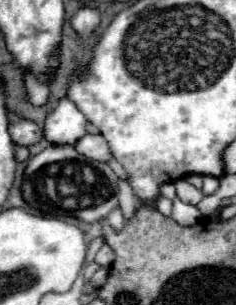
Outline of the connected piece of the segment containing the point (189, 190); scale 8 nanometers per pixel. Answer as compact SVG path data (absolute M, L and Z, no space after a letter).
M177 180L177 182L175 182L175 188L177 188L177 196L179 196L185 204L199 204L201 198L205 196L201 190L197 190L195 186L187 184L185 180Z

